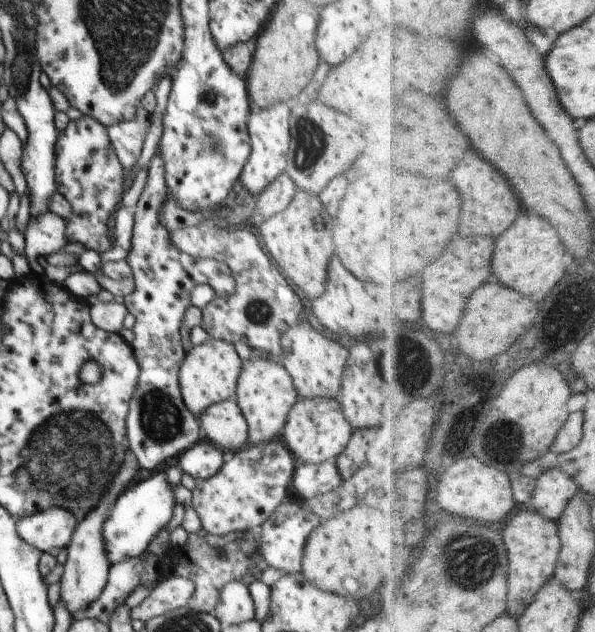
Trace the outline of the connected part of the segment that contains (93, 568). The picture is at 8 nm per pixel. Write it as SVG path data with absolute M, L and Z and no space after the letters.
M121 459L119 471L113 477L111 483L107 485L107 489L103 491L101 499L93 509L88 510L85 515L80 517L80 520L71 536L71 541L67 547L68 556L64 564L64 571L61 577L61 593L60 600L65 603L67 611L71 615L75 615L77 611L89 607L105 589L108 583L108 571L110 568L109 559L107 559L107 551L105 551L105 543L103 543L103 523L109 513L107 511L117 497L135 482L134 477L140 470L140 466L132 464L126 460Z

